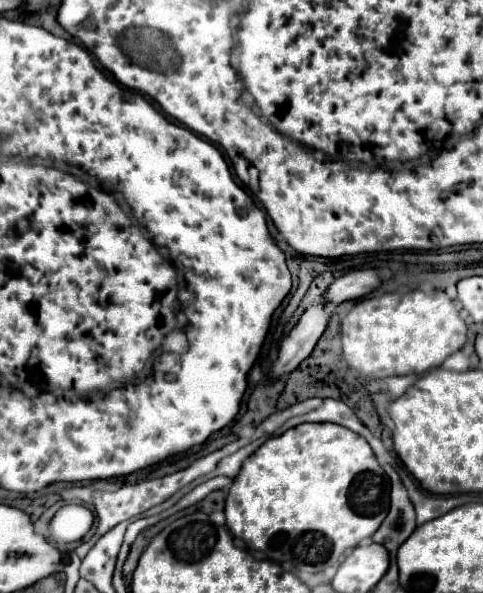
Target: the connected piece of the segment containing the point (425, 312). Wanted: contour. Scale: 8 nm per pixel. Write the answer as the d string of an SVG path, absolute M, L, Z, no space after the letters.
M409 291L409 293L383 293L379 297L371 297L371 299L365 299L365 301L359 301L341 321L341 349L343 349L343 359L347 361L347 365L351 369L357 369L361 375L365 377L375 377L375 379L383 379L383 377L393 377L393 375L411 375L411 373L423 373L425 369L429 367L439 367L445 357L449 357L451 353L459 351L467 339L467 325L465 321L459 317L459 311L455 309L453 301L449 301L447 293L445 291L433 291L433 293L423 293L423 291Z

